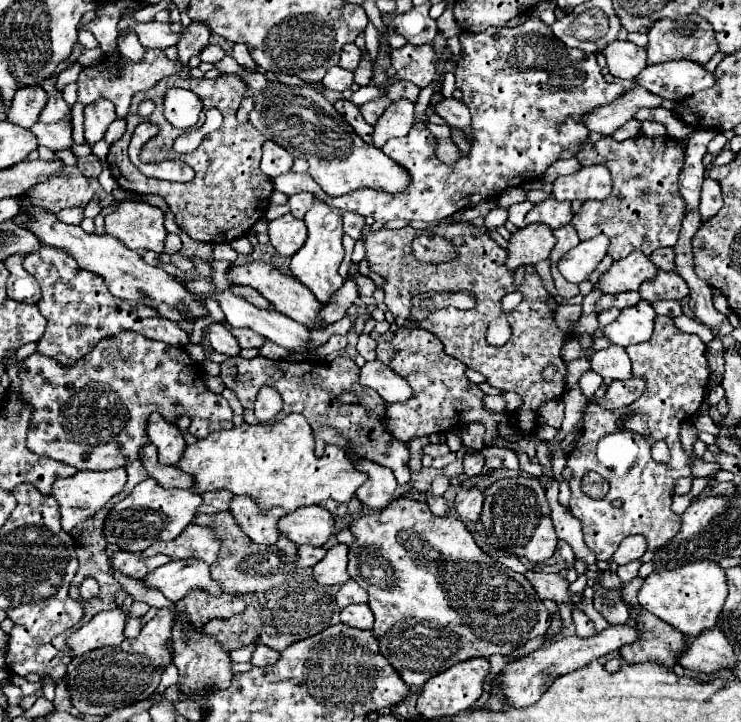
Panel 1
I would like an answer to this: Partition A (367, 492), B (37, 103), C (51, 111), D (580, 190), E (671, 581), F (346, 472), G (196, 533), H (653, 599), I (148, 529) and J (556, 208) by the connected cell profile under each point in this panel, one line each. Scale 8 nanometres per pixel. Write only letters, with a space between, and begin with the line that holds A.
A
B
C
D
E H
F
G
I
J

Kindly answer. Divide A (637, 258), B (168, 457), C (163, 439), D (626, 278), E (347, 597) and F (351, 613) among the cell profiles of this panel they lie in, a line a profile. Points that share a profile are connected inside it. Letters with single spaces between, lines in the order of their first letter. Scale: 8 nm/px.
A D
B C
E
F

